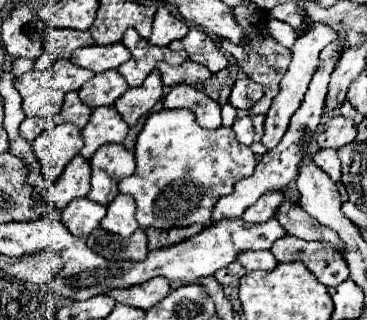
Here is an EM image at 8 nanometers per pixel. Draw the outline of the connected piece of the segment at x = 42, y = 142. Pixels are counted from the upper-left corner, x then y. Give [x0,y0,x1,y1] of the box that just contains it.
[33,124,83,184]

